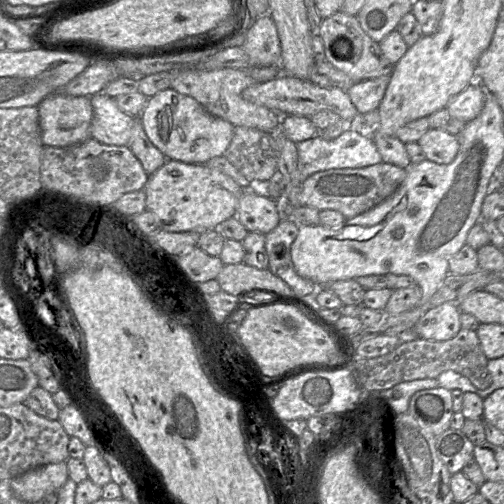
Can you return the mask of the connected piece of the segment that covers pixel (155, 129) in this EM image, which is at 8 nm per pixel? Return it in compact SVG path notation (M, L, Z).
M168 88L148 98L139 115L145 134L168 160L188 164L205 164L211 158L224 156L232 137L234 126L210 114L194 98Z

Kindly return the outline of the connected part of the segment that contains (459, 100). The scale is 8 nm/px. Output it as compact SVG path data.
M479 82L470 84L465 90L453 97L446 106L449 113L463 121L469 122L481 112L487 91Z

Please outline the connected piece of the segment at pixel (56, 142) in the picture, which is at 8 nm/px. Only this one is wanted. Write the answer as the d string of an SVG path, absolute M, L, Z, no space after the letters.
M52 94L37 106L43 146L69 147L88 140L90 97Z

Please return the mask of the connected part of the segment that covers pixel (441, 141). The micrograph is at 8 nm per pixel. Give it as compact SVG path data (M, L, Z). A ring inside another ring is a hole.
M430 128L417 143L426 159L438 164L451 163L459 151L458 137L441 129Z

